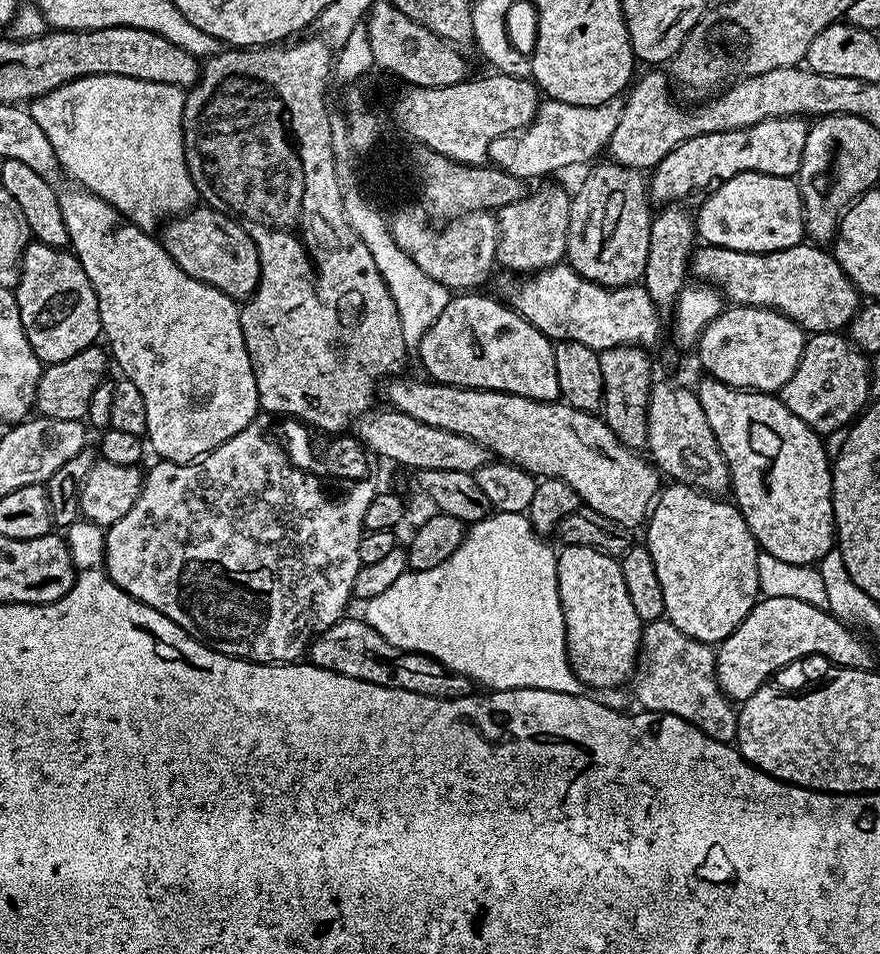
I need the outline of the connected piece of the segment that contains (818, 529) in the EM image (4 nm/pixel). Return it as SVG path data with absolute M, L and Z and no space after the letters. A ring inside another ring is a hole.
M704 378L704 381L700 384L700 388L698 387L698 395L700 397L702 410L706 410L706 418L714 430L714 434L720 443L720 449L728 462L728 472L732 475L730 488L733 493L736 491L736 497L734 497L735 503L738 505L740 511L743 512L744 521L747 522L748 528L752 532L752 537L756 539L757 545L759 545L763 551L774 554L774 558L782 558L782 562L811 564L813 566L819 565L823 556L832 550L836 544L836 519L834 518L834 510L832 509L832 470L830 467L830 453L825 441L822 439L821 433L814 431L810 426L806 426L806 422L802 422L802 418L790 414L788 407L774 394L728 388L722 382L711 378Z

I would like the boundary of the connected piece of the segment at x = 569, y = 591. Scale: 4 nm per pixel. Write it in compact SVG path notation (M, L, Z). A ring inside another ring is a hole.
M569 544L561 549L556 558L556 573L572 672L581 685L616 688L623 680L633 679L644 638L644 624L630 602L620 560L586 546Z

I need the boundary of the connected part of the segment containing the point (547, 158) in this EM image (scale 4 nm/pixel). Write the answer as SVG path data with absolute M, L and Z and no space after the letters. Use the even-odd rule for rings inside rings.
M541 99L535 118L519 135L509 134L492 139L488 147L488 160L517 178L544 176L559 168L580 164L596 155L603 144L605 147L611 141L614 126L618 126L621 107L619 99L608 100L598 106L574 106L561 100Z

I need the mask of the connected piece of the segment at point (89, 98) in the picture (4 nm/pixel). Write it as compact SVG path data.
M88 76L80 77L74 81L68 81L55 88L53 92L48 92L45 96L40 96L31 101L30 111L34 122L42 126L46 138L50 140L52 152L56 156L57 165L62 169L63 175L69 181L75 182L88 192L92 192L98 198L105 200L110 206L114 206L120 211L121 217L129 224L136 224L145 230L152 230L156 223L175 218L191 209L197 203L196 187L188 173L186 158L184 157L184 131L182 130L182 118L184 117L184 97L185 89L178 86L170 86L162 82L142 81L138 78L128 78L120 76Z

